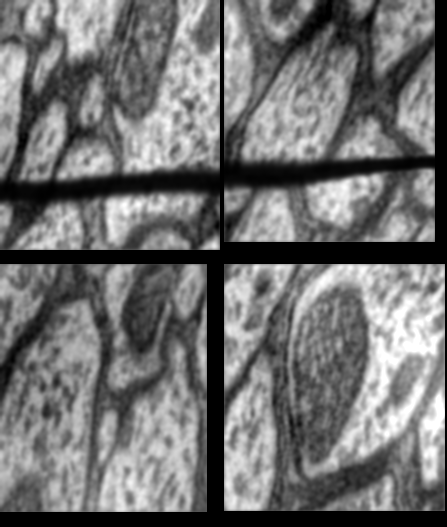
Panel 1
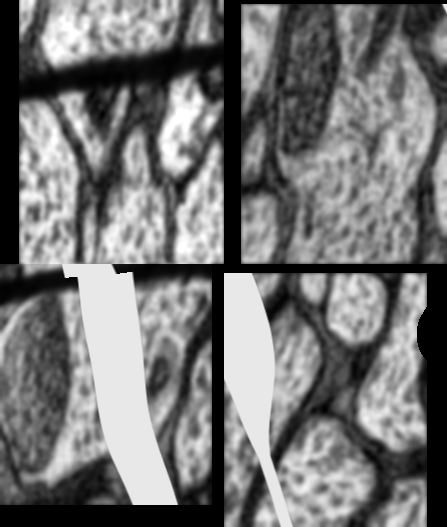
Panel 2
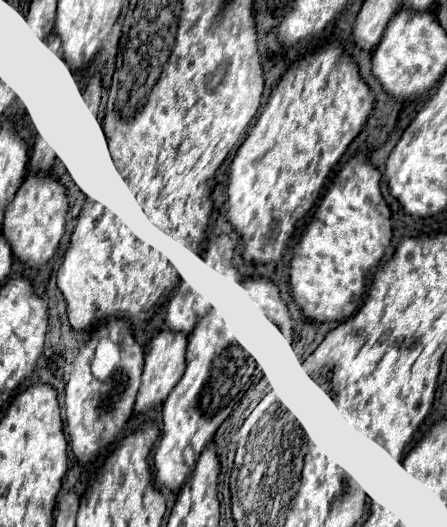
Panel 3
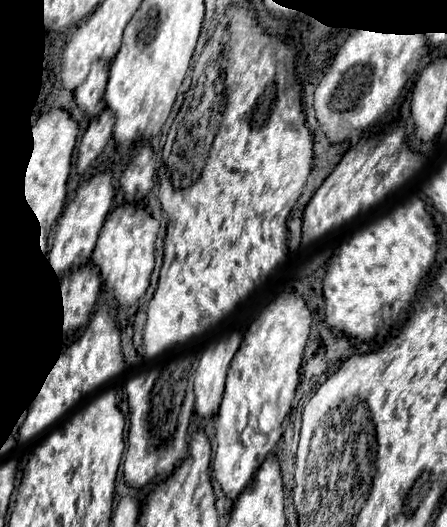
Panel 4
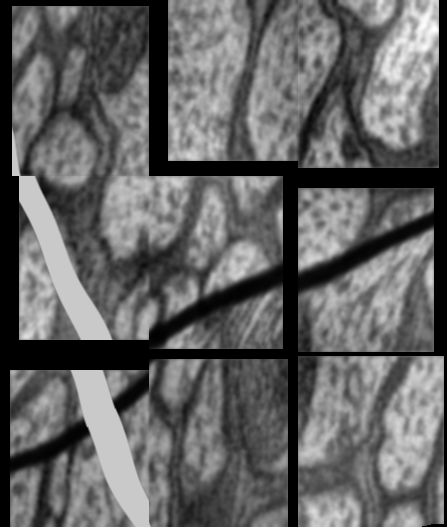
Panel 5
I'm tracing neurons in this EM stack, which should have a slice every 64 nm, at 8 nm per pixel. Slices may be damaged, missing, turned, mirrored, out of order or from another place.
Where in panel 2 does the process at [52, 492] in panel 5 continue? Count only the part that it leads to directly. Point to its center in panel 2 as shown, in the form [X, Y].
[88, 236]

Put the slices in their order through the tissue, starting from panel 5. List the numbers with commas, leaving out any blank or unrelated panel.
5, 3, 2, 1, 4

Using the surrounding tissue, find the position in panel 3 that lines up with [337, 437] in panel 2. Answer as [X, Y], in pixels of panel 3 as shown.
[373, 188]

